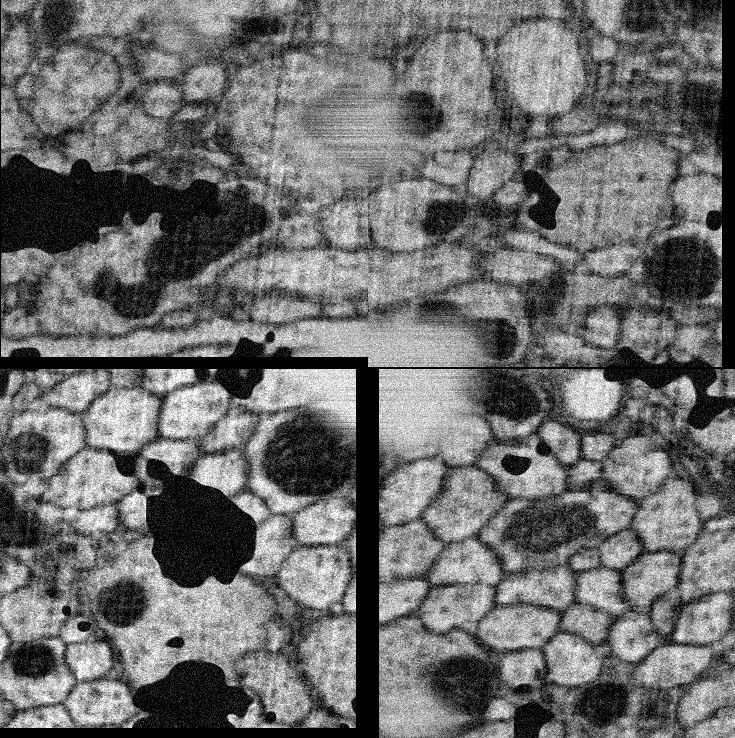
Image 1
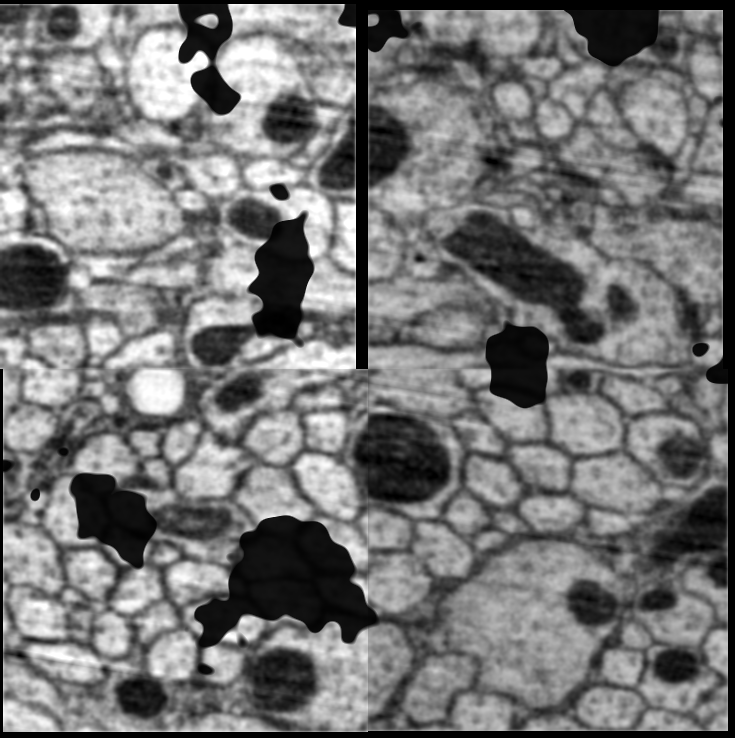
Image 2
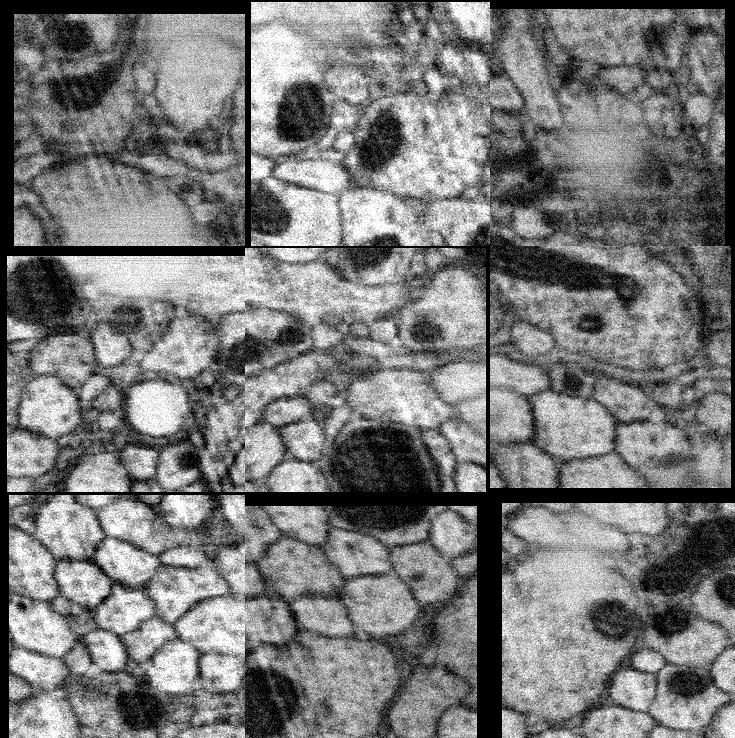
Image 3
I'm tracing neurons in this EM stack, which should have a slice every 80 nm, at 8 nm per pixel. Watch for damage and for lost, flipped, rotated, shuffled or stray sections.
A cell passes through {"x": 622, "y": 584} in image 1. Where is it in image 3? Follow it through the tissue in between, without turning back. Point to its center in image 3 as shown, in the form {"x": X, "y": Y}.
{"x": 85, "y": 582}

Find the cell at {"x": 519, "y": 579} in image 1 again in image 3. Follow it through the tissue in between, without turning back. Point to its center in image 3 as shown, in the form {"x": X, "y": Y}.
{"x": 176, "y": 590}

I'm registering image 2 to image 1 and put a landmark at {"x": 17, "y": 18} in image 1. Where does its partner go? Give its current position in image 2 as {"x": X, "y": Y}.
{"x": 706, "y": 40}

